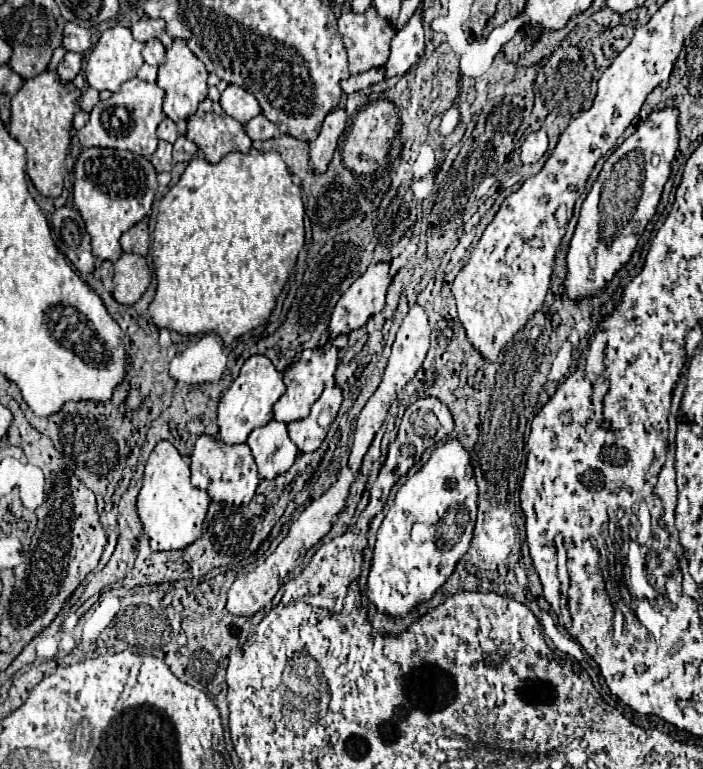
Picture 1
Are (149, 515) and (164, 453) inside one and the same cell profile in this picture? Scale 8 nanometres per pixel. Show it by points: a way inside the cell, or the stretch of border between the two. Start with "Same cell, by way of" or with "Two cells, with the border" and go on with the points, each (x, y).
Same cell, by way of (157, 502)

